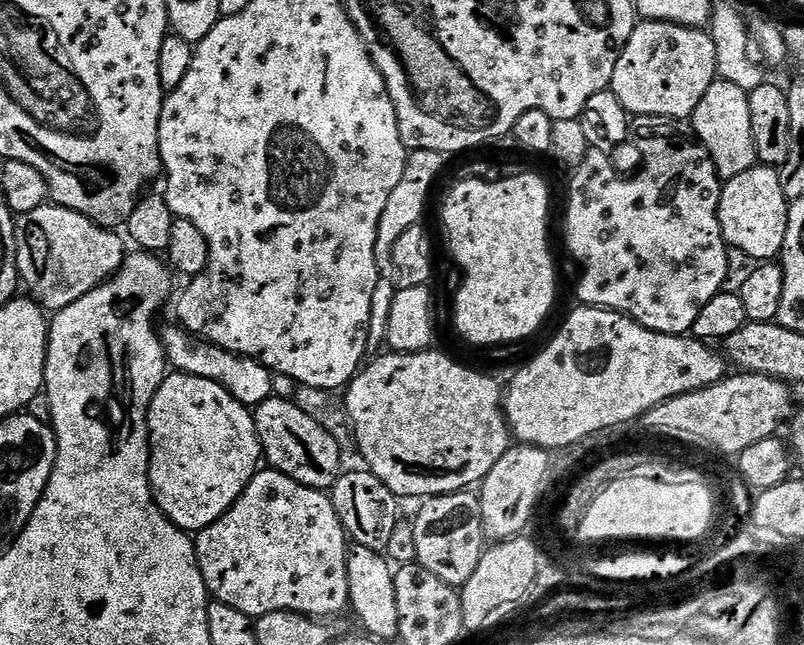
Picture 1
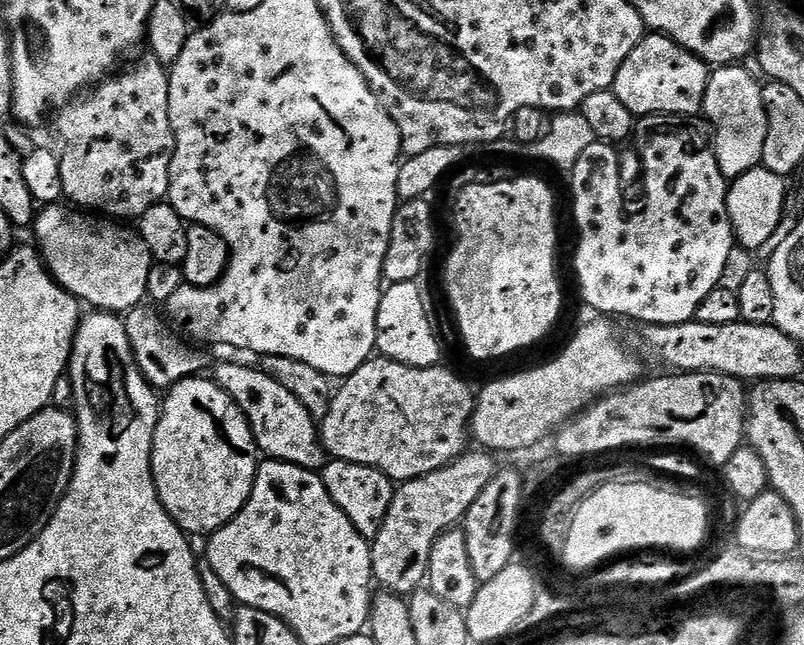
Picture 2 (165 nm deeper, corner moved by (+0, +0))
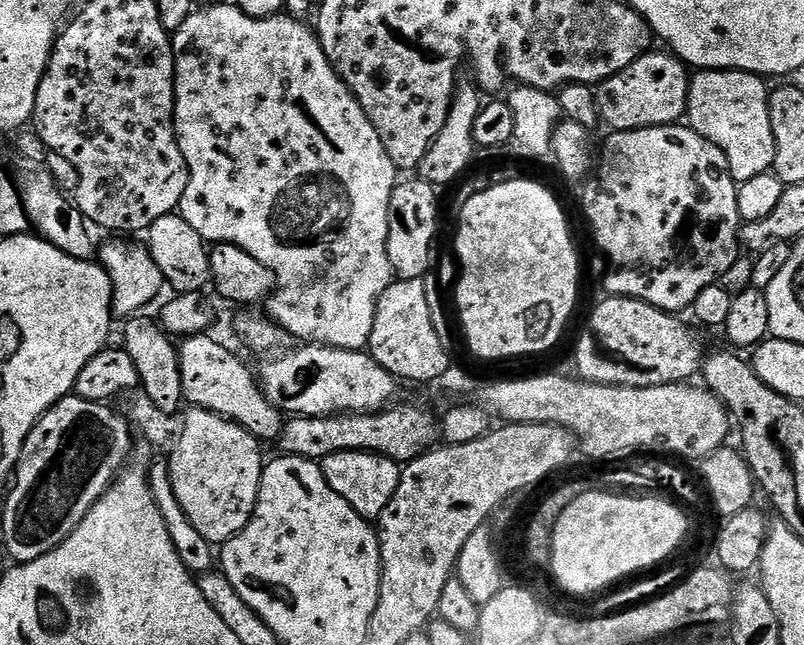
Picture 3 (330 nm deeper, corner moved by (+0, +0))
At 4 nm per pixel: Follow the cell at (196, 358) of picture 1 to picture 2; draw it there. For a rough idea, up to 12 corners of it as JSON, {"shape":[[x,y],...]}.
{"shape":[[150,304],[123,321],[136,364],[157,390],[203,373],[188,346]]}

